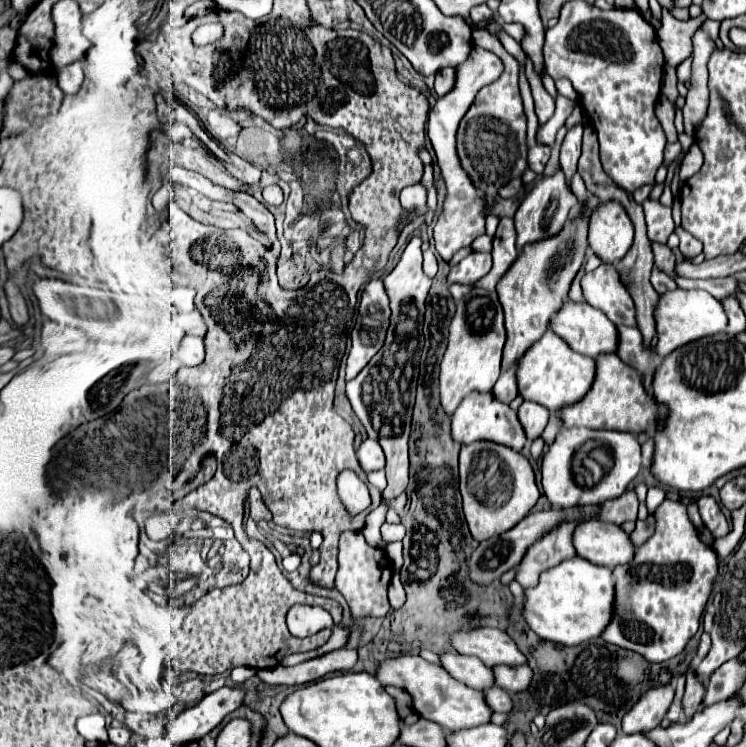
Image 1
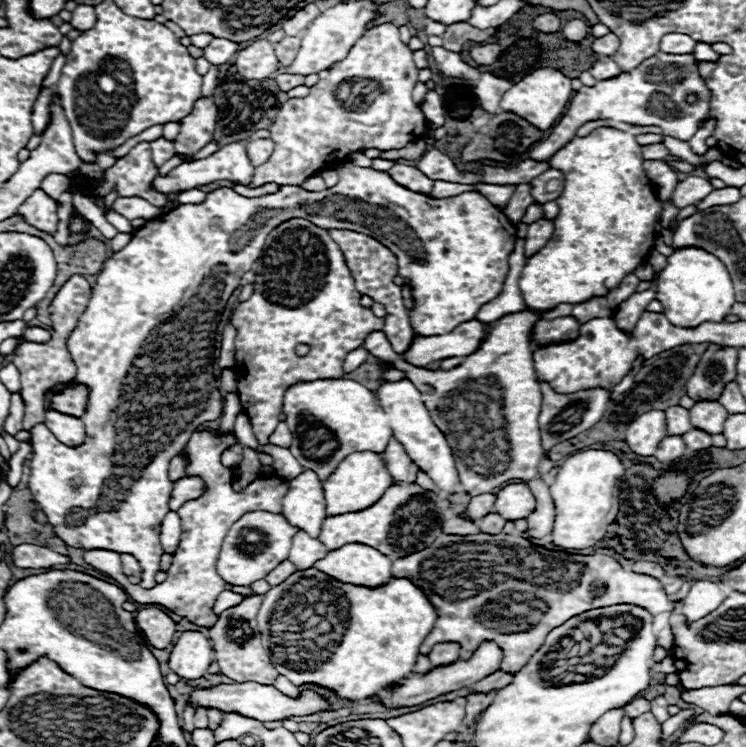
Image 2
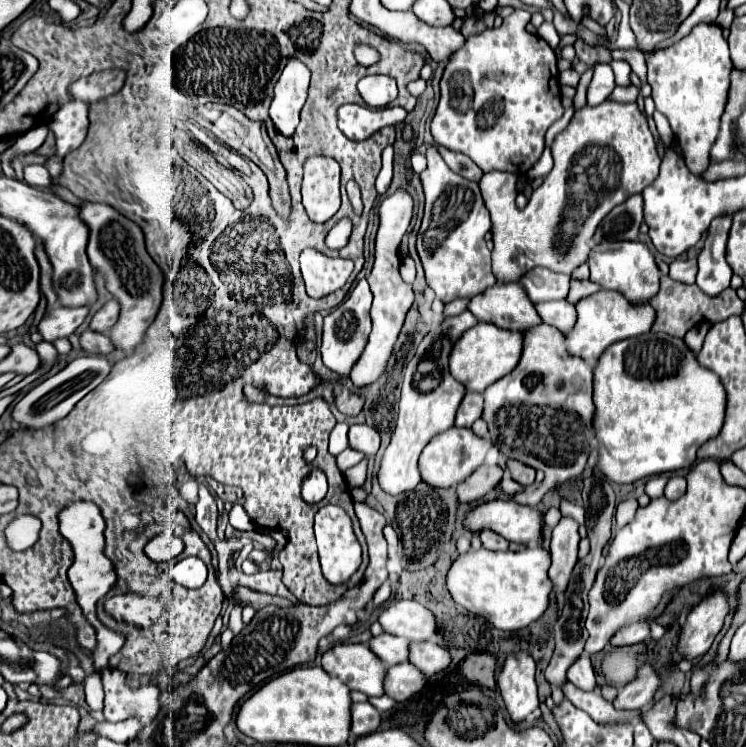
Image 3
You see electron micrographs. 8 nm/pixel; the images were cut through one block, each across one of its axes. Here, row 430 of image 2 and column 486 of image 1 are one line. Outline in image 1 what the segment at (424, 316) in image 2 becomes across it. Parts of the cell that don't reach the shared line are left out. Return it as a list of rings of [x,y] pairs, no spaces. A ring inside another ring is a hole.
[[[474,30],[474,46],[498,54],[502,58],[504,72],[500,74],[498,80],[494,80],[492,84],[488,84],[478,92],[478,98],[472,102],[470,110],[462,118],[458,128],[458,156],[462,160],[464,170],[472,178],[474,186],[482,190],[488,198],[494,198],[498,194],[498,188],[502,188],[510,178],[520,178],[522,172],[528,168],[526,114],[518,88],[520,64],[512,54],[508,54],[502,48],[500,40],[496,40],[488,30]]]

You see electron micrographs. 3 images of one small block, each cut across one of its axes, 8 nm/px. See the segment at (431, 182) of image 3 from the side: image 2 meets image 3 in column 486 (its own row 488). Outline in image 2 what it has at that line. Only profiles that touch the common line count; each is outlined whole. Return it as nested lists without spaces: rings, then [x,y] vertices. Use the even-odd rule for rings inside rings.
[[[196,432],[190,442],[188,442],[188,452],[190,452],[190,466],[186,474],[196,474],[202,476],[208,484],[208,492],[196,500],[190,500],[190,506],[182,506],[178,510],[178,516],[182,520],[182,536],[178,550],[172,554],[172,566],[168,570],[168,580],[156,584],[154,588],[142,588],[140,584],[132,584],[124,574],[120,566],[120,554],[112,550],[84,550],[82,558],[94,566],[96,570],[112,576],[122,584],[122,588],[132,596],[134,602],[140,604],[162,604],[168,610],[188,618],[190,622],[198,626],[212,626],[214,620],[218,618],[212,612],[216,596],[226,588],[226,582],[218,576],[216,572],[216,562],[218,554],[222,548],[222,540],[226,532],[232,528],[236,520],[242,518],[242,514],[252,512],[252,510],[268,510],[268,512],[280,512],[282,510],[282,498],[288,492],[286,480],[272,476],[270,480],[254,480],[246,492],[234,494],[230,486],[232,472],[230,468],[224,468],[220,464],[220,454],[226,446],[234,442],[232,436],[216,436],[212,432]]]

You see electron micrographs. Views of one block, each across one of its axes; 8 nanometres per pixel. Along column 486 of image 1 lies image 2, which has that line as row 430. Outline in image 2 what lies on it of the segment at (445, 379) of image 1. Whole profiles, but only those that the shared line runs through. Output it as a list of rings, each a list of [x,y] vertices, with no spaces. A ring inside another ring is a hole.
[[[332,378],[296,382],[284,394],[282,412],[292,432],[292,456],[302,464],[318,472],[324,480],[350,452],[374,450],[382,452],[392,436],[392,428],[386,412],[378,406],[374,392],[358,384],[356,380]]]

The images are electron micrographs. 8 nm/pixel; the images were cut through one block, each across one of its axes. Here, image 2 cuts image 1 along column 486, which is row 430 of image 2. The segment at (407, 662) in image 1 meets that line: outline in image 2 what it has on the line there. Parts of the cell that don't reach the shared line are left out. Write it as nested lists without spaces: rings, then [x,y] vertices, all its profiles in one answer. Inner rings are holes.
[[[700,400],[690,408],[690,422],[694,428],[702,428],[710,434],[720,434],[728,418],[726,408],[718,400]]]

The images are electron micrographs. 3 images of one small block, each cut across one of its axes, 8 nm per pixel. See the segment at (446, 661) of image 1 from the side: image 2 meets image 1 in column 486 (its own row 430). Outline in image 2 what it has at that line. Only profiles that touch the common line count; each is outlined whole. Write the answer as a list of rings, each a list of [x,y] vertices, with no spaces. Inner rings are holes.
[[[670,406],[666,410],[666,432],[668,434],[686,434],[692,428],[690,412],[682,406]]]

